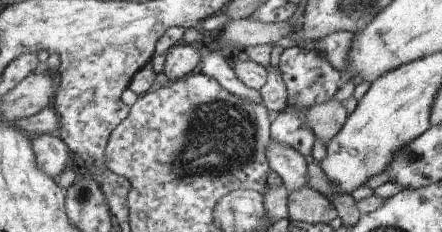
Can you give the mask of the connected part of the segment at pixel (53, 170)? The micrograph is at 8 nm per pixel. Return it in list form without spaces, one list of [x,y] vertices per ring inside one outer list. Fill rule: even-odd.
[[[43,133],[31,138],[31,147],[35,150],[37,165],[47,175],[58,179],[69,163],[72,152],[69,145],[57,133]]]

